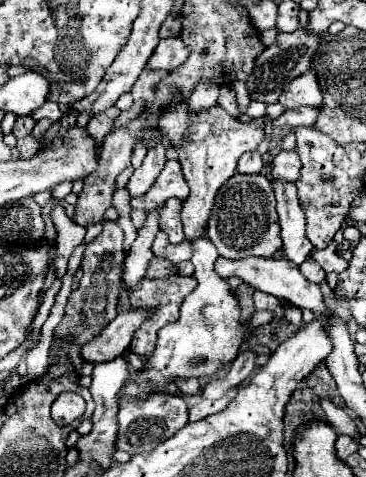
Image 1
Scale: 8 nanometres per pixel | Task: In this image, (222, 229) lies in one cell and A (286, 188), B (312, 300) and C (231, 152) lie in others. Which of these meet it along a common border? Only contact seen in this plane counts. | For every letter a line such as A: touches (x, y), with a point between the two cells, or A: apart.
A: touches (276, 212)
B: touches (246, 257)
C: touches (213, 202)

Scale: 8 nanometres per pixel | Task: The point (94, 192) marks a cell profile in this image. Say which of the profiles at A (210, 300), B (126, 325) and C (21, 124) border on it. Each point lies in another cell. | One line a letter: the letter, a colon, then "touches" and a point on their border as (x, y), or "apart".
A: apart
B: apart
C: apart

